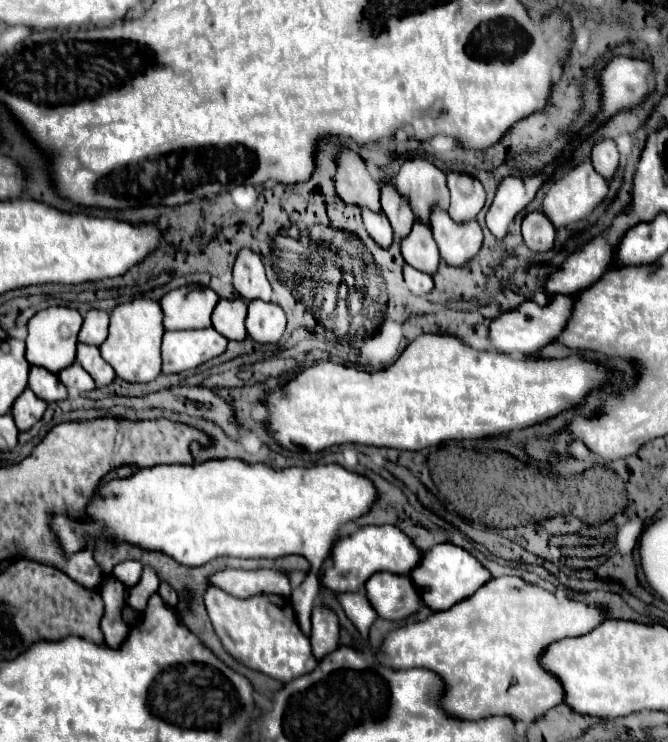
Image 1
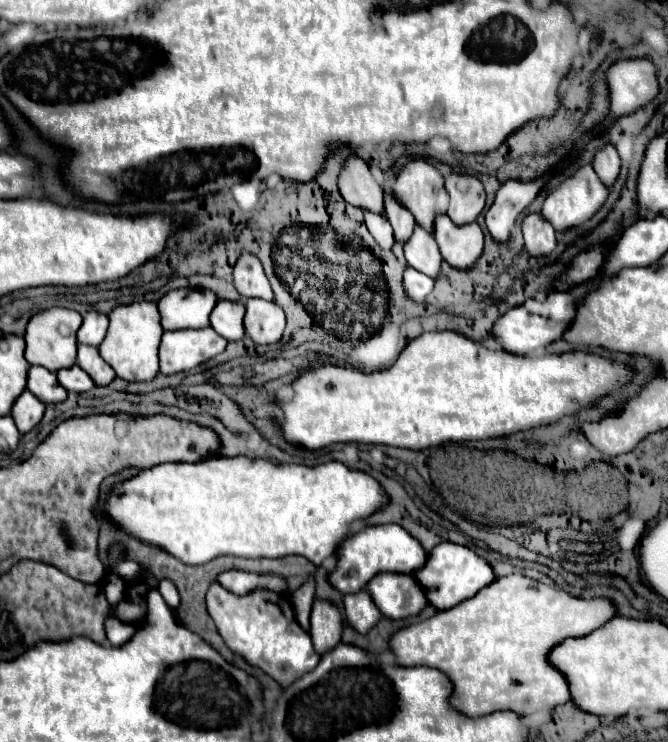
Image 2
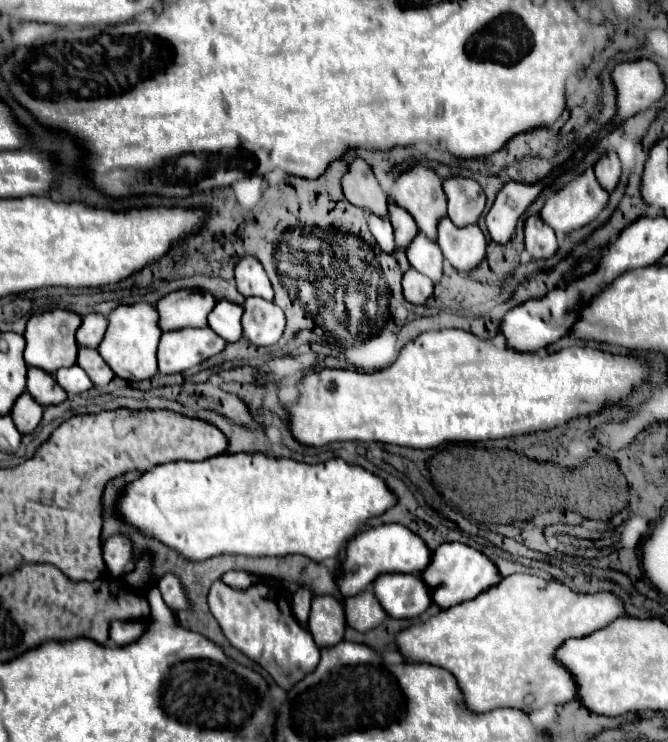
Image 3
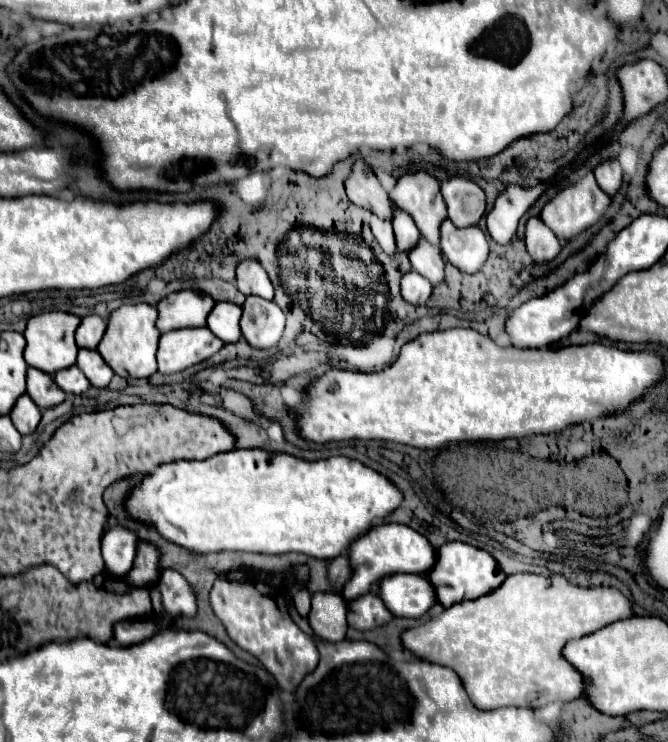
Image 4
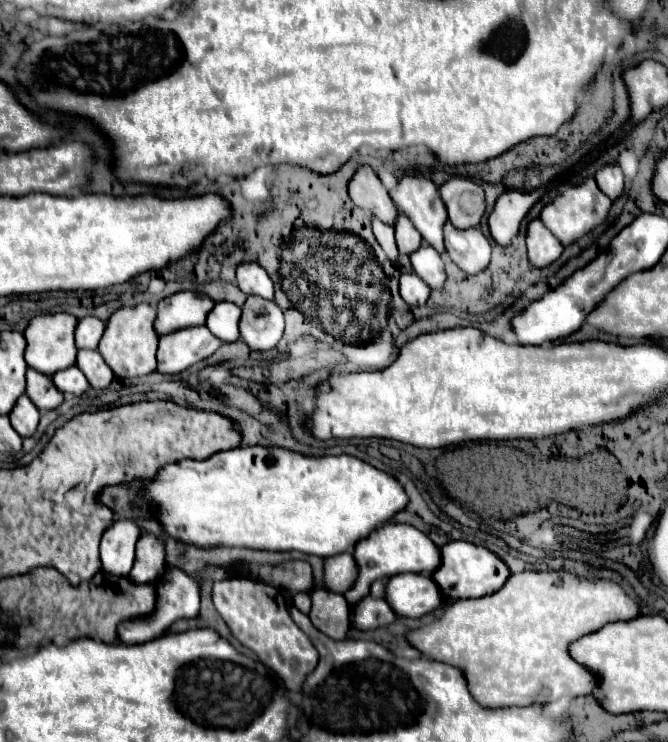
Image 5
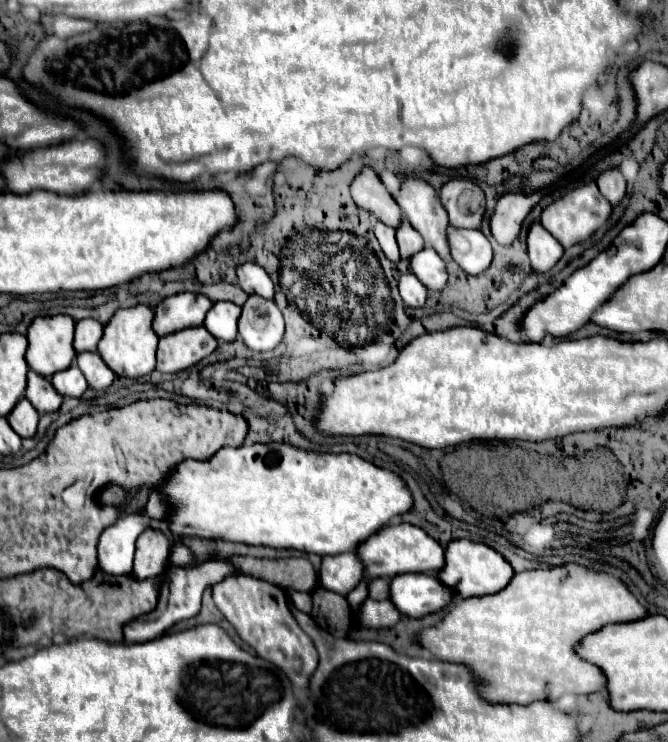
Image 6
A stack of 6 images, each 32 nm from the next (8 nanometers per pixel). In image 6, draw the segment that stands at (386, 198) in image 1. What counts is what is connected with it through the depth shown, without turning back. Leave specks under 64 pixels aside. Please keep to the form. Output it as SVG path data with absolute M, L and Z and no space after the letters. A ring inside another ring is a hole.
M402 220L400 228L396 230L396 240L402 258L412 258L414 252L420 252L420 248L424 248L422 236L412 228L412 224L408 224L408 220Z

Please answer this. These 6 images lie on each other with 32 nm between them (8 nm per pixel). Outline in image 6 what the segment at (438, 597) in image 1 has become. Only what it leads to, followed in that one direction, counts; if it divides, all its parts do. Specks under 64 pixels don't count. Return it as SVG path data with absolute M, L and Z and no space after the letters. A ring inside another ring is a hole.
M466 538L452 540L446 546L446 552L448 552L448 562L440 570L438 578L446 586L454 588L454 592L460 594L462 598L500 592L500 588L508 586L508 580L512 580L512 576L514 576L514 568L510 566L510 562L500 552L496 552L494 548L490 548L482 542L472 542L472 540L466 540Z

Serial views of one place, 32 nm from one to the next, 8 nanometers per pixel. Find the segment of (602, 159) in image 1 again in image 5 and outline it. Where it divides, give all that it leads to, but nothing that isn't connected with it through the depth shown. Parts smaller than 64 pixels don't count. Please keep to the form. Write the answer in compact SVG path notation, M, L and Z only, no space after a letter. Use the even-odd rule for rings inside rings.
M612 164L612 166L598 170L596 172L596 184L612 202L618 200L624 192L624 176L622 176L620 166Z

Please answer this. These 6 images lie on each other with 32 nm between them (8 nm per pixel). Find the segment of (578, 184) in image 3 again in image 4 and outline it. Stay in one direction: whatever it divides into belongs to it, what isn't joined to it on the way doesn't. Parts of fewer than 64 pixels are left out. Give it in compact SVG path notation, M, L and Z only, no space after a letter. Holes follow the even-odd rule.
M588 174L586 178L582 178L578 184L572 184L568 188L564 188L562 192L559 192L542 208L540 212L540 218L542 222L562 240L562 242L568 242L572 240L574 236L582 234L586 228L590 228L592 224L596 224L602 214L606 212L606 208L610 206L610 196L606 196L596 180L594 180L594 174Z

